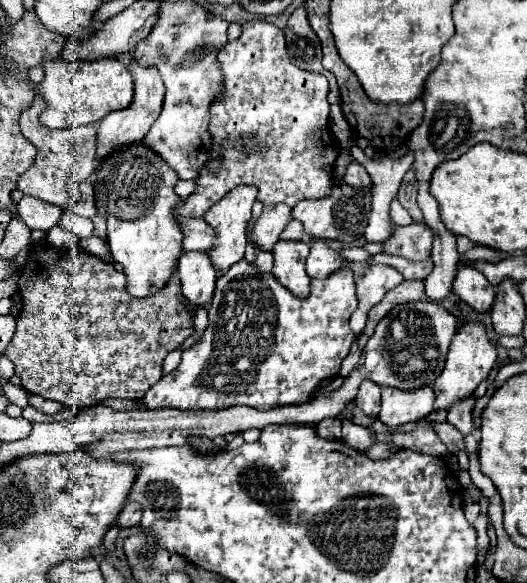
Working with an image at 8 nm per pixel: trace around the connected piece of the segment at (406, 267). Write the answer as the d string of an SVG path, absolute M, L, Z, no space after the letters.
M376 254L370 258L370 262L382 262L388 266L394 266L404 280L424 280L432 272L432 258L428 260L408 260L402 256L390 256L390 254Z

